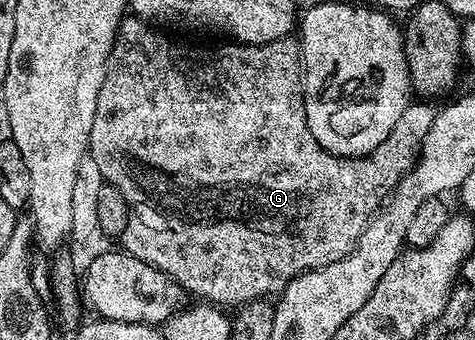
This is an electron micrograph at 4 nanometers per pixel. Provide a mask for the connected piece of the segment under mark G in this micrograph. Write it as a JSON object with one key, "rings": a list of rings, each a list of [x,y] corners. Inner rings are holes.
{"rings":[[[127,16],[122,19],[118,26],[118,34],[114,37],[114,43],[110,49],[110,55],[106,61],[106,71],[104,72],[104,80],[100,84],[100,96],[96,96],[96,116],[92,116],[92,132],[90,133],[90,145],[88,147],[88,156],[92,160],[96,160],[97,166],[100,167],[100,176],[103,183],[107,186],[115,186],[119,192],[126,197],[127,202],[137,204],[142,198],[142,189],[146,186],[145,170],[150,173],[150,186],[158,193],[158,198],[162,202],[170,201],[170,211],[167,214],[162,214],[162,210],[158,206],[146,206],[142,211],[137,211],[137,220],[131,221],[130,228],[122,233],[120,239],[121,249],[127,254],[131,254],[133,258],[144,260],[144,264],[148,264],[152,268],[156,268],[160,272],[164,272],[171,282],[177,284],[183,291],[186,290],[190,294],[195,294],[195,299],[205,300],[210,304],[217,304],[219,307],[237,308],[244,302],[252,302],[255,300],[266,300],[273,296],[281,295],[282,289],[290,283],[292,279],[298,274],[303,274],[305,270],[317,270],[319,266],[326,266],[329,262],[338,262],[342,258],[347,258],[355,246],[358,245],[358,237],[369,226],[371,218],[383,209],[384,203],[393,194],[394,189],[397,188],[398,182],[402,179],[409,170],[417,162],[419,154],[422,152],[422,141],[424,136],[428,136],[428,132],[434,123],[434,116],[436,113],[435,107],[430,107],[431,103],[426,100],[414,100],[407,106],[406,111],[400,116],[400,120],[396,120],[396,128],[392,128],[392,132],[388,132],[388,136],[370,155],[365,158],[340,158],[337,154],[330,154],[324,147],[322,147],[316,140],[316,136],[312,136],[312,128],[308,128],[308,116],[306,115],[306,96],[304,93],[304,71],[302,69],[302,55],[300,53],[300,42],[297,37],[287,36],[285,38],[277,38],[271,42],[265,42],[259,46],[251,46],[249,44],[229,44],[230,46],[218,46],[215,50],[210,50],[207,54],[189,54],[186,50],[181,50],[176,43],[170,38],[165,38],[149,21],[143,20],[137,16]]]}

